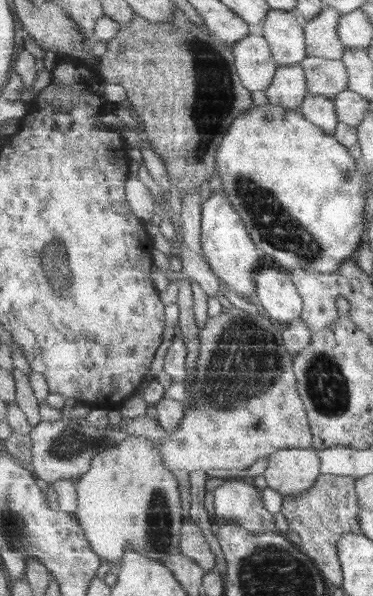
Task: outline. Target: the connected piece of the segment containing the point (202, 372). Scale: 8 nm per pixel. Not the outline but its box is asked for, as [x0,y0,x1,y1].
[154,307,314,472]

